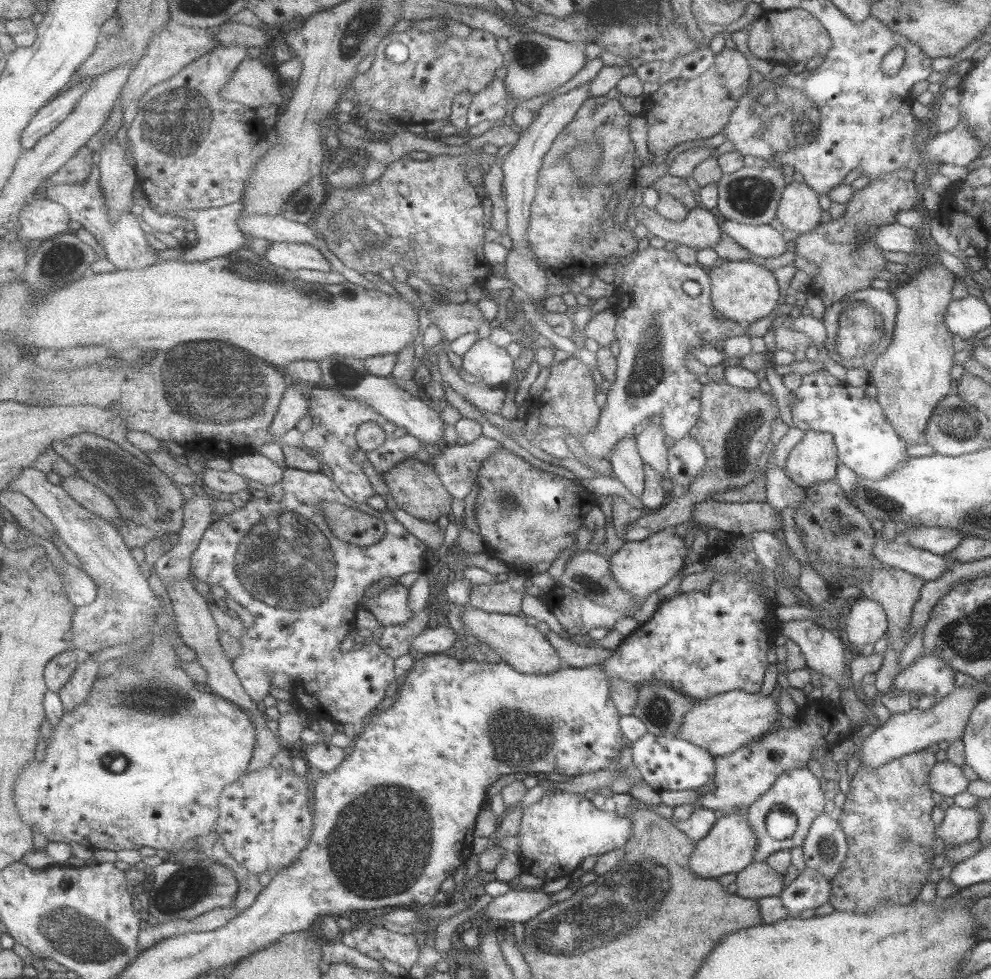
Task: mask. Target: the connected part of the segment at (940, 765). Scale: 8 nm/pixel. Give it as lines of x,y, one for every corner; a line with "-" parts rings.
948,760
938,761
930,771
931,789
943,796
954,797
956,794
965,792
969,782
962,768

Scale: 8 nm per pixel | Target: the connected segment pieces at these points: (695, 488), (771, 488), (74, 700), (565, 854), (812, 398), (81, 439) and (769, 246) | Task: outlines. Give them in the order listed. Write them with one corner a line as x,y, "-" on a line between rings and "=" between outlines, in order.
712,381
704,384
700,404
702,411
696,428
695,438
706,453
706,466
700,476
685,488
686,494
681,498
674,497
669,504
659,510
646,510
644,517
638,518
626,527
628,541
640,541
662,529
674,527
683,529
692,521
693,511
700,502
710,499
710,493
723,492
731,488
747,485
758,476
758,460
764,454
766,445
771,443
770,433
775,417
779,417
779,409
773,391
771,394
761,393
758,389
740,389
725,381
=
769,465
766,476
766,503
780,512
786,507
798,508
807,496
808,490
796,485
778,465
=
91,658
78,667
74,677
70,679
66,688
60,693
64,699
66,710
74,712
78,705
82,705
92,695
92,689
98,682
98,674
101,673
100,670
102,670
102,663
=
556,788
552,794
544,796
540,801
525,808
523,820
518,835
522,838
522,863
527,873
535,875
545,882
556,880
574,874
578,868
584,864
584,858
588,856
603,856
614,849
620,848
622,844
633,836
632,820
616,814
614,811
598,810
590,800
584,798
584,793
564,792
561,788
=
826,369
803,376
802,385
792,393
791,408
794,427
804,432
814,430
832,434
839,462
854,470
859,477
880,480
910,459
906,452
908,444
897,436
894,428
885,420
877,400
865,395
865,390
862,388
854,388
845,380
834,378
=
90,432
70,436
68,440
58,440
53,448
60,456
68,460
72,466
80,470
78,471
78,476
82,476
97,485
100,482
100,488
104,489
118,504
123,513
122,519
124,519
124,524
118,526
118,529
122,531
130,548
138,547
143,549
154,538
162,538
162,536
170,533
182,532
185,527
184,494
180,490
180,485
172,480
172,476
168,476
168,473
164,472
158,465
146,463
142,458
134,456
134,453
130,452
130,450
126,450
122,445
=
721,219
720,232
732,237
736,243
746,248
754,256
774,258
782,256
788,249
783,232
772,224
747,225
736,221

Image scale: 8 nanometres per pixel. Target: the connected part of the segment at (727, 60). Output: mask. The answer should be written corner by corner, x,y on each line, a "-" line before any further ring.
725,48
715,55
714,63
694,79
665,82
646,98
643,115
648,125
647,148
653,155
667,154
678,144
710,138
723,132
740,97
750,90
752,69
742,52

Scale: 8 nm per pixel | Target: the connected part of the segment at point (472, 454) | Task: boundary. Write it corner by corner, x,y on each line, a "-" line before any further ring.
482,436
474,443
448,446
441,455
431,456
429,462
449,492
457,499
468,498
474,484
480,485
480,471
484,461
500,448
498,440

